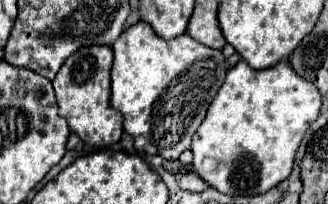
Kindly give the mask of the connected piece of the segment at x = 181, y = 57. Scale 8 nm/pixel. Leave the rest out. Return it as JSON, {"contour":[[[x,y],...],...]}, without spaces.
{"contour":[[[136,22],[128,30],[120,34],[120,38],[112,44],[114,48],[114,66],[112,66],[112,96],[110,104],[122,112],[124,130],[134,138],[136,150],[144,154],[160,154],[162,158],[178,158],[184,150],[190,150],[192,136],[196,134],[200,122],[206,116],[210,100],[214,92],[220,88],[222,76],[226,76],[228,66],[226,58],[220,50],[208,48],[198,40],[192,40],[188,32],[164,40],[150,28],[148,22]]]}

